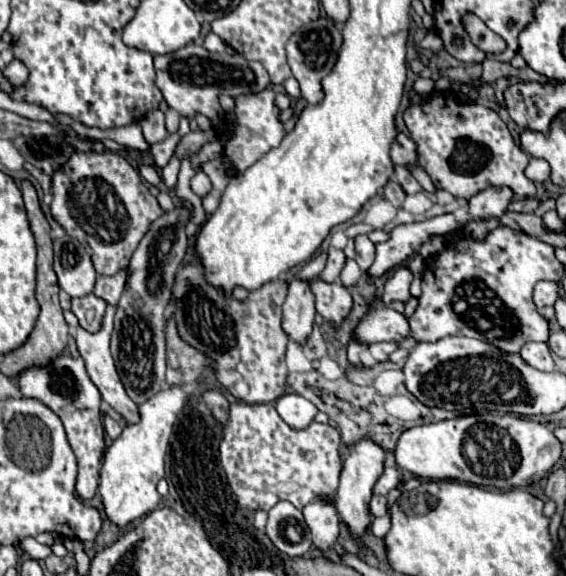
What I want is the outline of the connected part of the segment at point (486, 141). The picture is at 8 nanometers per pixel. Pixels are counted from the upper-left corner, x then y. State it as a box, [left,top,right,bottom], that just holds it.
[403,90,535,198]

